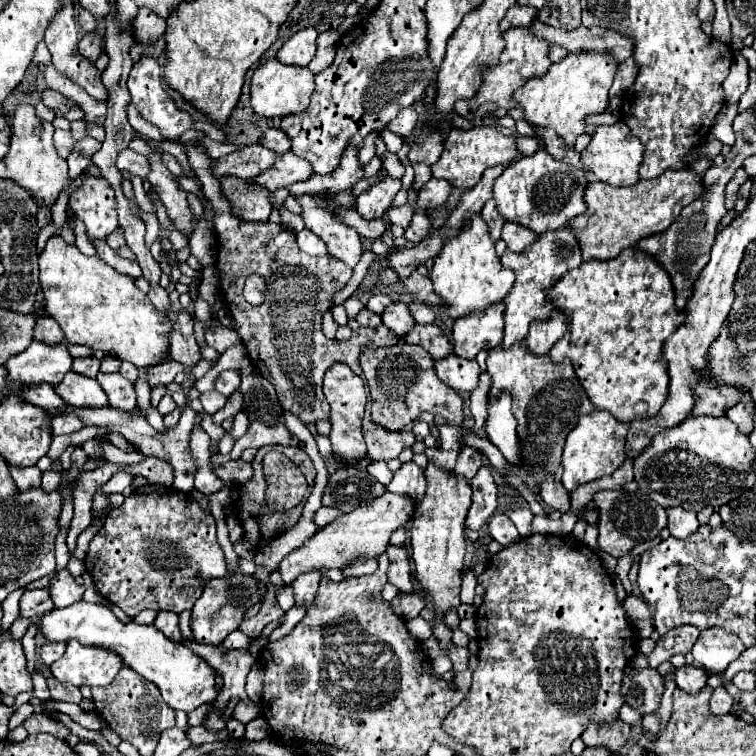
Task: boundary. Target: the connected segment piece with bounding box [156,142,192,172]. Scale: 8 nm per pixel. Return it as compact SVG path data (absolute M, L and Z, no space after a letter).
M156 142L156 146L158 146L161 151L168 152L172 156L176 157L178 162L182 164L182 168L184 168L186 172L190 172L190 168L192 168L192 166L190 166L190 162L188 162L188 158L182 144L178 144L178 142Z

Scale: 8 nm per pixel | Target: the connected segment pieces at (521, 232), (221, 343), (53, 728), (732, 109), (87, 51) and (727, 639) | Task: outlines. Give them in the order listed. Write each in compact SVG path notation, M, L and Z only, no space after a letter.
M506 222L502 228L502 240L506 242L508 250L524 252L528 246L532 246L538 240L538 236L536 236L536 232L528 230L528 228L520 228L518 224Z
M218 326L214 330L204 330L204 332L206 332L206 344L216 348L218 352L224 352L238 338L238 334L232 328L222 328L222 326Z
M32 714L32 716L28 716L28 718L24 720L24 726L26 726L28 734L46 732L46 734L58 736L58 738L62 738L62 740L68 740L68 736L70 736L68 726L64 726L60 720L48 718L46 714Z
M724 104L722 110L716 116L714 125L710 128L710 133L719 140L735 140L732 123L737 114L737 104Z
M88 32L88 34L84 34L80 38L78 48L80 48L80 52L82 52L84 58L96 60L100 56L100 52L102 52L102 36L100 36L100 32Z
M708 628L700 632L692 648L692 656L698 666L706 668L712 674L718 674L724 672L726 666L736 660L740 652L744 652L744 648L746 646L736 634L724 632L720 628Z

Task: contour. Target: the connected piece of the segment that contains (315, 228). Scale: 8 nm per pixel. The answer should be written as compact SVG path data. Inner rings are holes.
M308 194L296 196L296 200L302 206L302 218L306 222L306 228L310 228L316 236L320 236L326 242L328 254L354 268L362 256L358 232L340 224L330 212L316 208L314 200Z

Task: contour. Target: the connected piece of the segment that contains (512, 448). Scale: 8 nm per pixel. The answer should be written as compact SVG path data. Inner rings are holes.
M502 392L496 406L488 406L486 434L492 444L500 448L508 462L518 464L518 436L516 436L516 418L510 410L510 396Z

